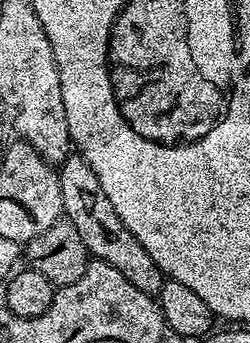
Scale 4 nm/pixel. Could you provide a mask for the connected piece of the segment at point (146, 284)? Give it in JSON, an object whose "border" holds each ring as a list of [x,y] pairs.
{"border":[[[72,153],[59,164],[58,170],[64,215],[72,222],[74,229],[78,229],[78,234],[82,236],[82,245],[86,245],[89,256],[114,265],[114,269],[118,269],[118,273],[122,273],[122,277],[126,277],[130,285],[142,289],[142,293],[159,296],[166,276],[162,269],[158,269],[158,265],[154,265],[154,257],[150,257],[150,253],[142,249],[138,237],[134,237],[134,233],[130,233],[130,229],[122,225],[122,217],[114,213],[114,205],[110,205],[110,197],[106,197],[98,177],[94,177],[94,169],[86,165],[79,153]]]}

